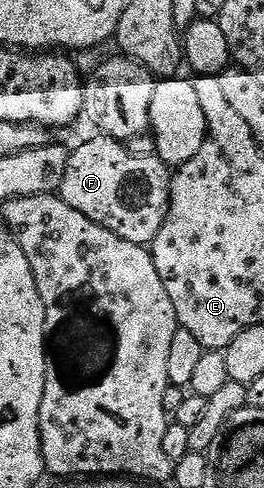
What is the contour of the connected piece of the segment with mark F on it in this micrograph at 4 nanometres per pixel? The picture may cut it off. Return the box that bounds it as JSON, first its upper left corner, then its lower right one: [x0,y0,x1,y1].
[57,134,172,246]

